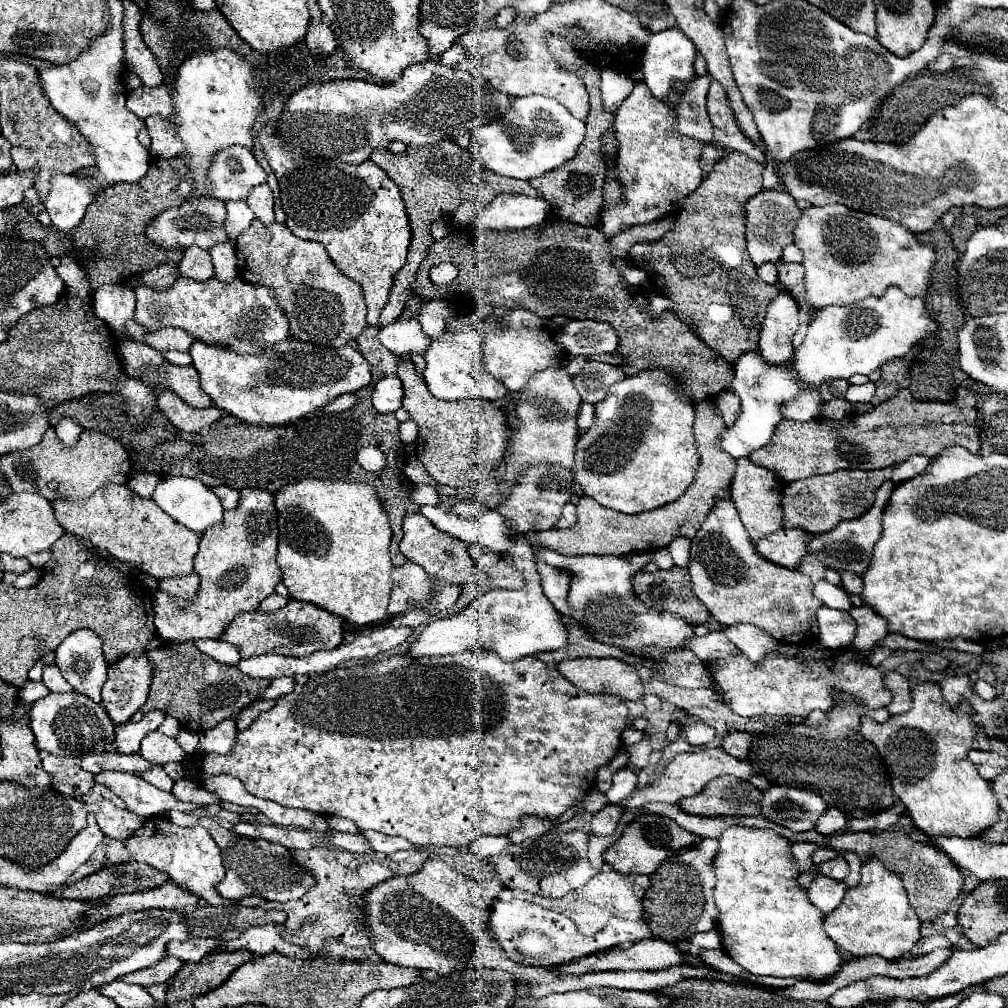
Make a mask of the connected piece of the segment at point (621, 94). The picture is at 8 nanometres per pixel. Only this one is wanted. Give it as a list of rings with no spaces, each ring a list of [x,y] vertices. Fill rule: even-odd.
[[[610,70],[610,74],[602,74],[602,106],[608,108],[610,112],[616,112],[618,106],[624,102],[624,98],[632,92],[632,78],[618,72]]]

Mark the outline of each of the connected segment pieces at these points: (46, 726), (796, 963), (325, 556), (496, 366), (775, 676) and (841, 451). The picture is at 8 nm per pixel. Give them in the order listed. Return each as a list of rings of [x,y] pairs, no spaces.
[[[50,692],[42,700],[36,700],[30,706],[30,726],[36,736],[36,746],[56,756],[82,758],[86,754],[100,754],[114,742],[114,722],[106,714],[106,708],[78,692]]]
[[[730,826],[722,832],[720,850],[714,858],[716,886],[714,902],[718,908],[718,932],[722,934],[722,950],[738,962],[746,972],[776,978],[800,978],[826,982],[838,974],[848,960],[840,954],[836,942],[824,930],[824,914],[808,900],[806,888],[798,884],[798,866],[790,858],[790,844],[774,830],[756,830],[744,826]]]
[[[312,478],[284,486],[274,494],[274,502],[280,530],[278,566],[282,570],[282,582],[288,588],[290,598],[316,604],[318,608],[334,612],[354,626],[368,626],[386,620],[386,606],[390,602],[392,590],[390,570],[394,568],[388,552],[392,530],[388,524],[386,508],[382,506],[382,500],[378,500],[378,492],[374,492],[374,488],[356,488],[354,480]]]
[[[512,308],[506,310],[504,316],[450,316],[446,318],[446,330],[456,330],[456,332],[466,332],[466,330],[476,330],[484,338],[482,350],[484,350],[484,362],[486,370],[498,378],[510,392],[522,390],[526,382],[538,370],[546,370],[550,366],[560,368],[560,360],[566,354],[562,350],[562,344],[558,342],[560,338],[560,326],[554,322],[554,318],[538,318],[538,314],[530,314],[526,308]]]
[[[804,646],[794,658],[766,658],[762,664],[752,664],[744,654],[728,656],[724,660],[714,660],[708,664],[716,690],[720,698],[738,716],[800,716],[806,718],[812,710],[830,710],[834,706],[834,692],[848,692],[870,708],[886,706],[892,694],[882,684],[882,672],[870,664],[860,664],[854,660],[850,648],[846,650],[814,650]]]
[[[956,388],[954,400],[946,402],[940,408],[944,408],[944,410],[938,410],[938,402],[914,400],[910,396],[910,390],[900,390],[898,396],[882,402],[874,410],[864,412],[864,414],[850,412],[842,420],[830,420],[830,418],[814,418],[810,422],[786,420],[786,422],[778,424],[778,428],[772,436],[772,442],[768,446],[756,450],[754,454],[750,454],[750,460],[758,466],[772,470],[784,482],[796,482],[796,480],[802,480],[802,478],[808,478],[814,474],[830,474],[830,472],[836,472],[840,468],[878,470],[878,468],[886,468],[892,464],[896,466],[912,454],[922,454],[922,456],[934,458],[944,448],[950,448],[950,446],[964,446],[972,454],[978,454],[980,452],[980,438],[978,438],[976,420],[968,420],[966,416],[950,416],[950,410],[976,410],[976,394],[970,388]]]

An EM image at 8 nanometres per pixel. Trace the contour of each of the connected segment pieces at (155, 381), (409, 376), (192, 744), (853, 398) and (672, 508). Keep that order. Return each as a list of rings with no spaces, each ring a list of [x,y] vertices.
[[[164,364],[164,366],[156,368],[156,370],[144,372],[142,378],[138,378],[138,380],[146,382],[146,386],[150,386],[154,392],[156,392],[158,386],[164,386],[164,388],[172,390],[178,398],[182,398],[192,408],[208,408],[208,406],[212,406],[212,400],[200,388],[198,372],[194,370],[194,366]]]
[[[410,360],[400,362],[398,378],[404,386],[402,406],[418,424],[418,460],[426,466],[428,474],[438,484],[460,488],[464,486],[464,482],[470,482],[470,474],[474,470],[490,470],[490,466],[498,462],[498,458],[502,458],[502,454],[506,452],[506,444],[510,440],[510,424],[502,408],[498,408],[490,400],[446,402],[434,398]]]
[[[180,730],[180,734],[176,736],[176,742],[182,746],[182,750],[186,754],[194,754],[196,752],[196,746],[198,746],[198,734],[192,734],[188,730]]]
[[[866,382],[862,386],[850,386],[848,392],[846,392],[846,400],[852,402],[852,404],[870,402],[872,396],[874,396],[874,390],[876,390],[876,386],[872,382]]]
[[[704,400],[696,404],[694,438],[696,438],[696,448],[700,454],[700,466],[698,466],[694,482],[690,484],[686,494],[682,494],[682,498],[662,508],[628,516],[612,508],[600,506],[590,496],[582,496],[578,502],[578,522],[568,530],[552,528],[546,532],[538,532],[540,544],[564,556],[576,556],[576,554],[620,556],[620,554],[632,554],[632,550],[648,552],[648,550],[666,548],[670,546],[674,538],[680,538],[680,536],[692,540],[694,534],[698,532],[698,526],[706,520],[706,514],[718,504],[718,500],[730,498],[730,480],[734,480],[734,474],[736,474],[736,460],[730,458],[730,454],[726,454],[722,446],[718,446],[718,434],[722,434],[722,430],[726,430],[726,424],[722,416],[714,416],[710,412],[710,402]]]

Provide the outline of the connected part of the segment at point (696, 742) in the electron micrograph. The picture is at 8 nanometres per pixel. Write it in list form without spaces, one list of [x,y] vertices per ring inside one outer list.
[[[682,722],[682,730],[688,744],[694,748],[704,748],[706,744],[710,744],[716,736],[716,730],[704,722]]]

